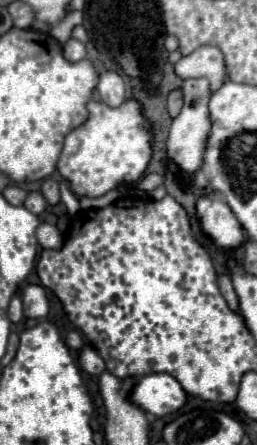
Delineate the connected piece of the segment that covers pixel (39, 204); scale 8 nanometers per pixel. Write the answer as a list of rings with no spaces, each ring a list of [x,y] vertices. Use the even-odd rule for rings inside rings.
[[[30,192],[28,198],[26,198],[26,202],[24,202],[24,206],[30,212],[34,212],[34,214],[42,214],[44,208],[46,208],[46,198],[40,192]]]

